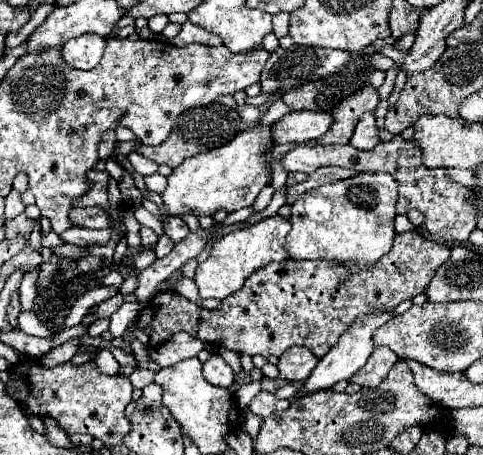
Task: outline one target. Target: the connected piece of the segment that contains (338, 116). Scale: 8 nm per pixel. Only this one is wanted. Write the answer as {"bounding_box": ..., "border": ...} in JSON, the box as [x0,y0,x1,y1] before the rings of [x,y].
{"bounding_box":[303,86,379,146],"border":[[[363,86],[363,90],[351,94],[351,98],[343,98],[335,110],[331,110],[331,130],[323,134],[323,138],[315,138],[315,142],[305,142],[303,146],[329,146],[329,144],[349,144],[351,134],[359,122],[359,118],[367,112],[375,112],[379,106],[379,90],[373,86]]]}

